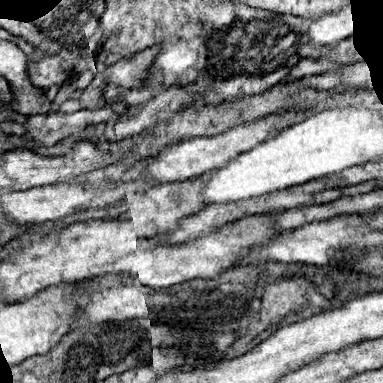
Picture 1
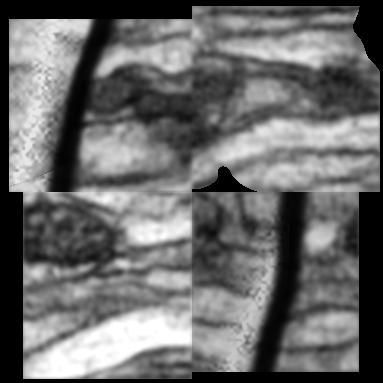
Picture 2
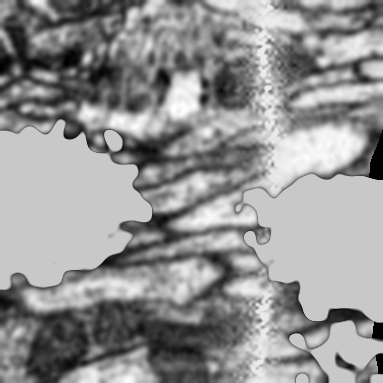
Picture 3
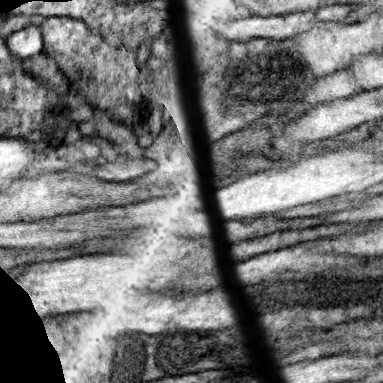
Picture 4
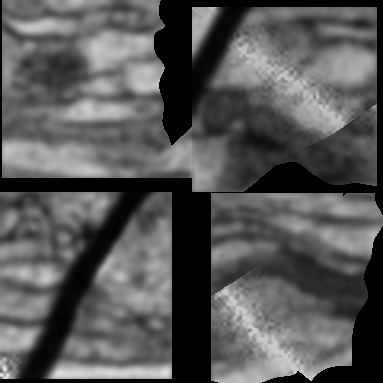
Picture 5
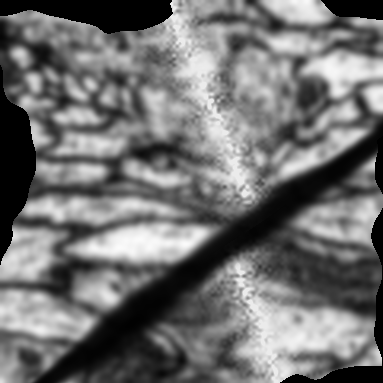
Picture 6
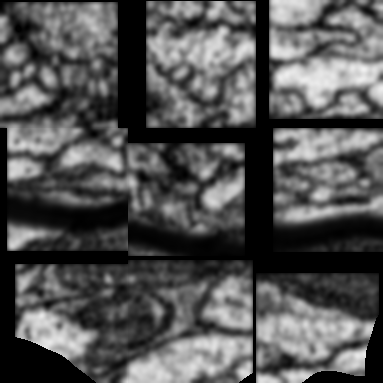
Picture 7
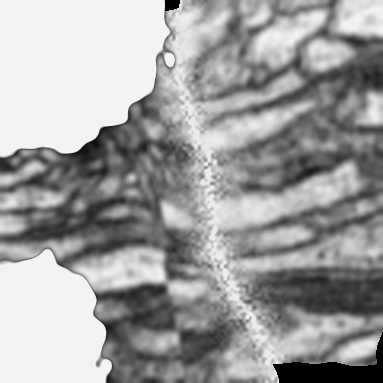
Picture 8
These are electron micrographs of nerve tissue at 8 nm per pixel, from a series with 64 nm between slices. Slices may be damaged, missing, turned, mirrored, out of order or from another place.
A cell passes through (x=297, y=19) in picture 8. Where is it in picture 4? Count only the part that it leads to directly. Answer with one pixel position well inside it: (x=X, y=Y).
(x=329, y=47)

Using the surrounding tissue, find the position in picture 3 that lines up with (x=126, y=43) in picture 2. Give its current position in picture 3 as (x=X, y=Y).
(x=162, y=264)

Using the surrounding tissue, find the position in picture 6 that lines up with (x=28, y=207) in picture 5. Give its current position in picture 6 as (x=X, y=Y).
(x=45, y=65)

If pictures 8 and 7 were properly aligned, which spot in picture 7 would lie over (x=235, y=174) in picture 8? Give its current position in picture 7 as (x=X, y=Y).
(x=294, y=184)

